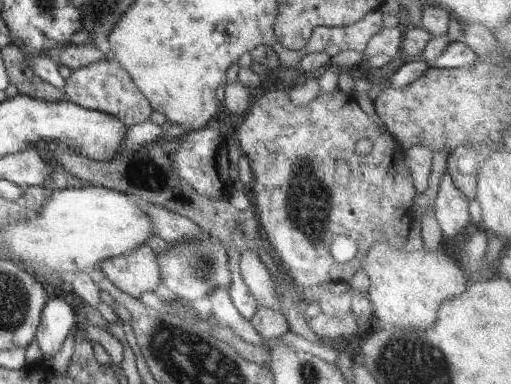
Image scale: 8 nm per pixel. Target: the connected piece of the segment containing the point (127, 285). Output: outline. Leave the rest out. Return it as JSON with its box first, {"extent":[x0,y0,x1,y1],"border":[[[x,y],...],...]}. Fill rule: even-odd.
{"extent":[97,243,161,299],"border":[[[144,243],[130,254],[105,260],[97,268],[119,290],[136,299],[146,291],[156,291],[161,283],[157,254]]]}

